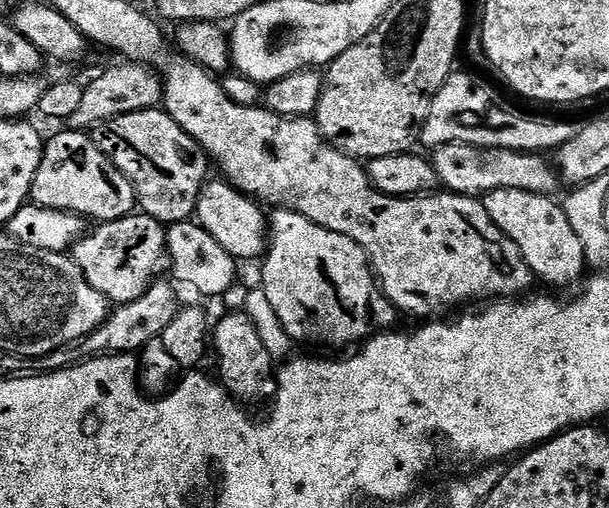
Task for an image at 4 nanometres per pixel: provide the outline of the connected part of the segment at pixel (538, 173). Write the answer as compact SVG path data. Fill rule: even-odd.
M452 142L446 146L438 146L431 154L438 183L446 191L466 196L484 196L504 186L514 186L536 194L552 195L553 189L559 186L559 178L551 169L550 159L548 162L545 158L548 157L540 153L525 154L522 150L468 146L466 142Z

